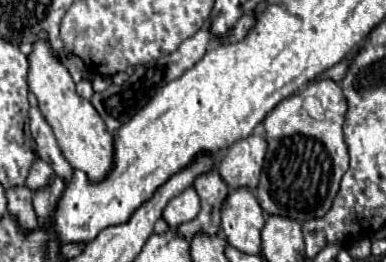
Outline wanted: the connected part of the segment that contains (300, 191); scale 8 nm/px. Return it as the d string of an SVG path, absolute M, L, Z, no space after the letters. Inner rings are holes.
M318 79L314 83L308 83L300 93L284 99L282 103L278 103L264 119L264 129L266 129L266 141L268 141L268 153L266 153L266 161L262 167L262 175L260 175L260 183L256 187L256 197L262 205L262 209L270 215L284 215L290 217L298 223L316 219L316 217L324 217L332 205L332 199L338 193L340 187L340 179L348 169L348 145L344 141L344 117L346 117L346 97L342 93L342 87L332 81L332 79ZM306 97L316 97L322 107L324 107L324 119L316 121L308 115L308 111L304 109L304 99Z

